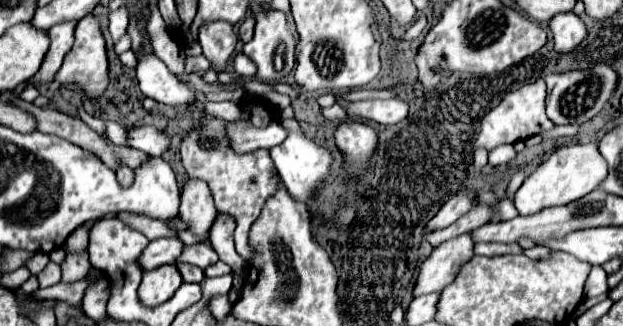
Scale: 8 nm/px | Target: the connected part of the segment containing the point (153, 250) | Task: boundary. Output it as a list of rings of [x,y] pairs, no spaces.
[[[178,238],[152,240],[140,254],[140,268],[144,272],[148,272],[148,270],[154,270],[164,264],[174,264],[178,260],[178,256],[182,254],[182,246],[184,244]]]

